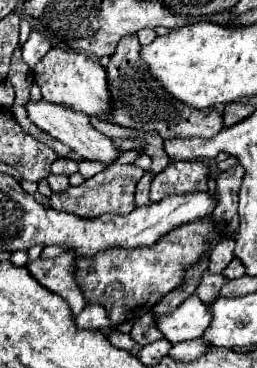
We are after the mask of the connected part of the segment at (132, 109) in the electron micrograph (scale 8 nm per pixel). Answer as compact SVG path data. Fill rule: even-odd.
M124 36L110 56L106 66L108 72L108 88L112 98L112 114L108 118L98 118L104 122L112 122L124 128L142 130L142 132L156 132L158 136L166 138L212 138L222 128L222 116L216 108L196 110L192 106L184 106L184 102L176 102L162 86L148 74L148 66L140 62L140 42L136 36Z

